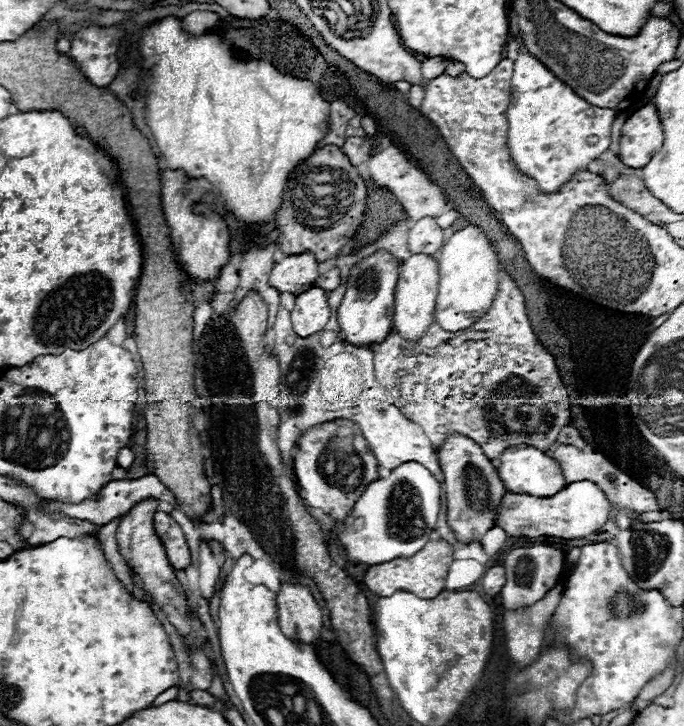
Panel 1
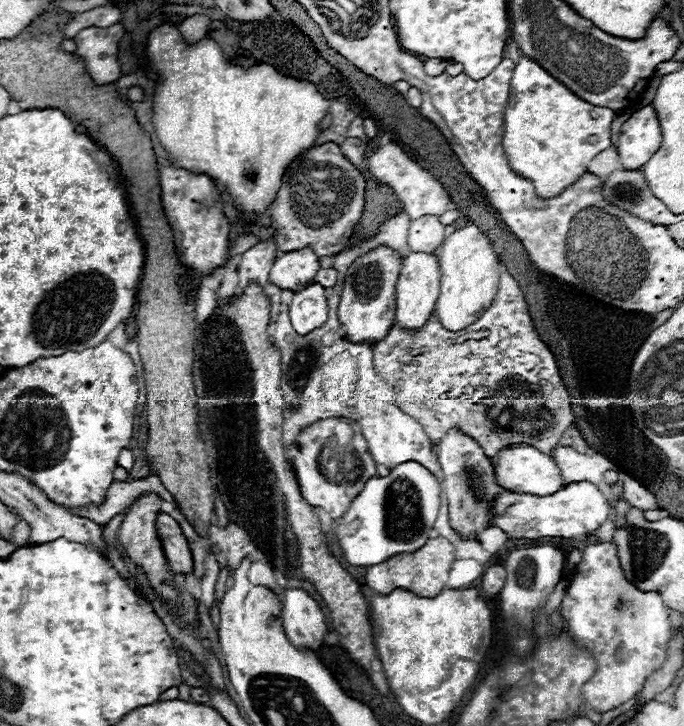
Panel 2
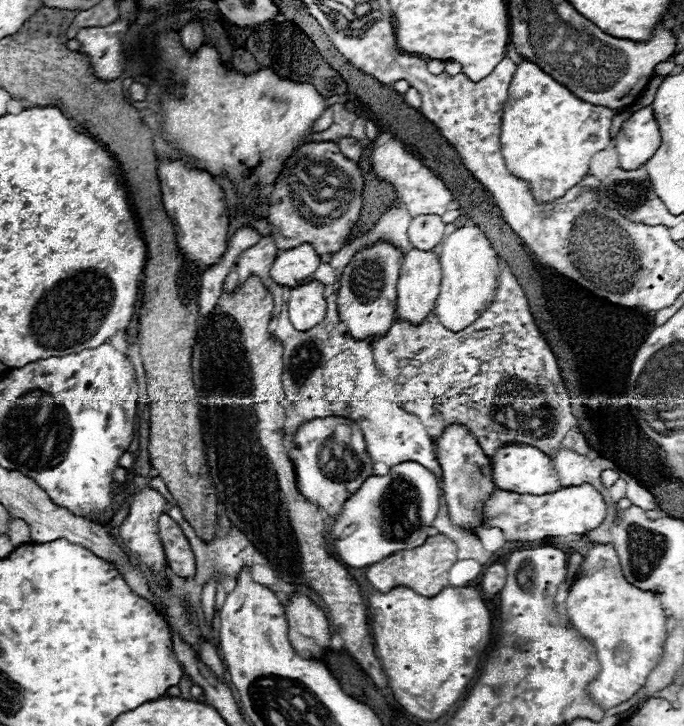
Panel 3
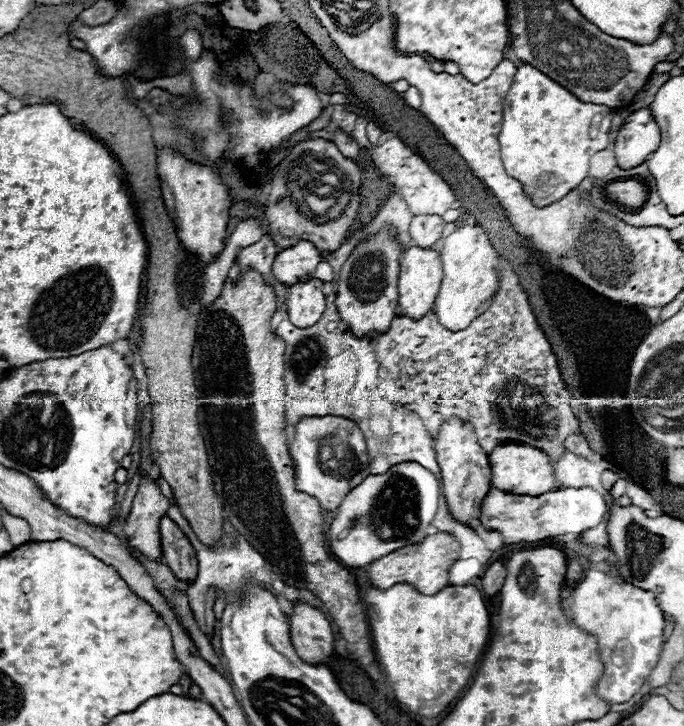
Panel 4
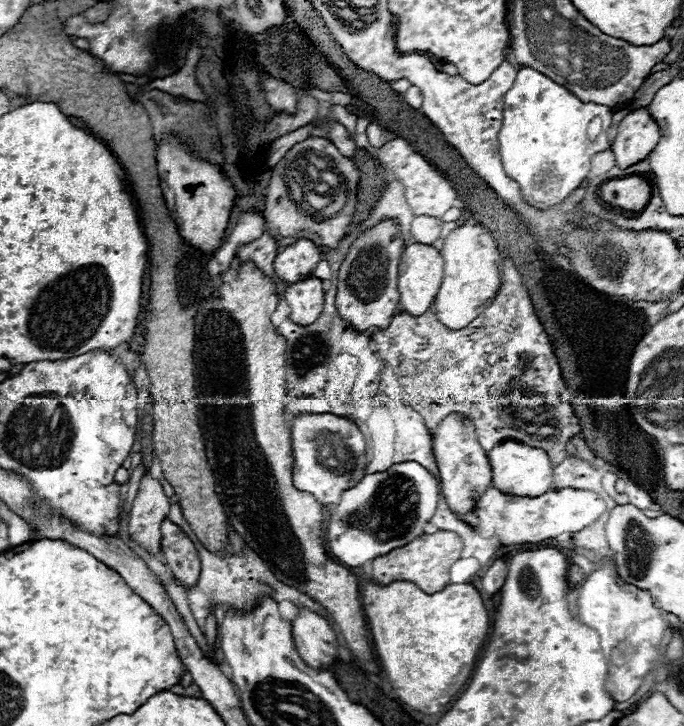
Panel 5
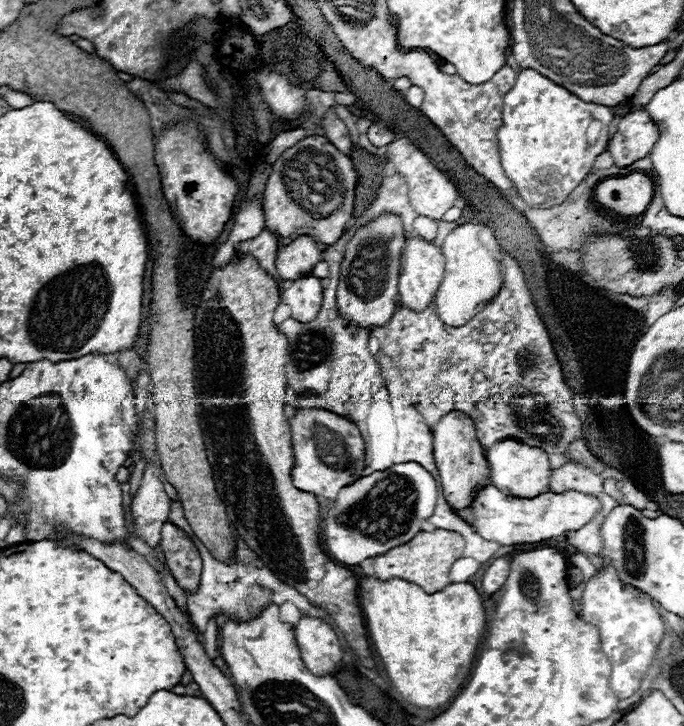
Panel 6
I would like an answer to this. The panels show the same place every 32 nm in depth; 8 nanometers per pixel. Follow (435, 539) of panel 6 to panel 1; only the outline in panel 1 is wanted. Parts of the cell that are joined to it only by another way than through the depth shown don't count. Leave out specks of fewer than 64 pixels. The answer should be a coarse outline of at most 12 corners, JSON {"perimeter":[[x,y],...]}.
{"perimeter":[[430,542],[410,560],[370,566],[364,584],[378,598],[396,590],[424,600],[444,590],[454,550]]}

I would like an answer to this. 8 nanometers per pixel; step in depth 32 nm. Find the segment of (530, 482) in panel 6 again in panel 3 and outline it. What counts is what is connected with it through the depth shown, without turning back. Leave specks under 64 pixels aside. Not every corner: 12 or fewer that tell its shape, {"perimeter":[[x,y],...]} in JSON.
{"perimeter":[[508,444],[492,460],[502,490],[542,496],[562,488],[552,458]]}

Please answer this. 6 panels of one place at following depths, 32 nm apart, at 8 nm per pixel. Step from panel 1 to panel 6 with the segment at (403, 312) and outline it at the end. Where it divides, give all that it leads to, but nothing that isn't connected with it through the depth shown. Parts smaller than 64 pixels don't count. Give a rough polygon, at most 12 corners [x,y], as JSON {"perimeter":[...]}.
{"perimeter":[[410,238],[400,260],[400,306],[422,312],[444,274],[438,246]]}

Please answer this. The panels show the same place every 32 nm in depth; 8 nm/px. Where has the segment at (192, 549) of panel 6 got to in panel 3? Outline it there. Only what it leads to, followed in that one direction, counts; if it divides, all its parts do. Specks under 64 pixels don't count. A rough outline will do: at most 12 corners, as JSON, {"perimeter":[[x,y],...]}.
{"perimeter":[[168,514],[158,518],[166,564],[194,576],[192,548]]}

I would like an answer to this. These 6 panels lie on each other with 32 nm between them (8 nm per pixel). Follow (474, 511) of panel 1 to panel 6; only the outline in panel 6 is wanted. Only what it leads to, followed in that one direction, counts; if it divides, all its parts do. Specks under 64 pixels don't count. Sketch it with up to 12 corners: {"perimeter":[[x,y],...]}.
{"perimeter":[[474,422],[432,428],[442,494],[456,514],[490,484]]}

